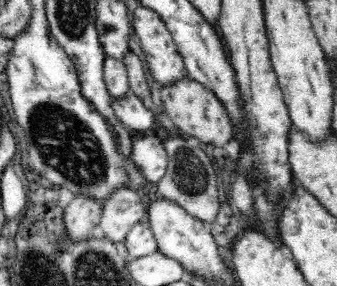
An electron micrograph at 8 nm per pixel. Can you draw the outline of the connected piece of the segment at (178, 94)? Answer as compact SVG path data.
M186 76L178 83L162 88L162 104L168 116L182 133L189 134L198 139L202 144L213 144L225 147L232 145L232 121L224 104L212 92Z

